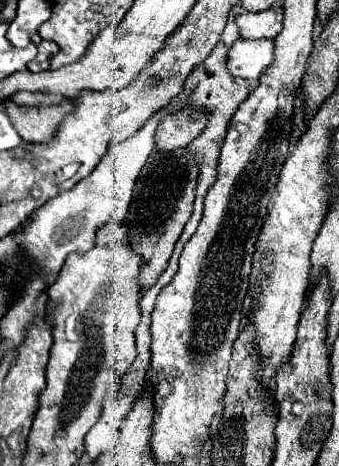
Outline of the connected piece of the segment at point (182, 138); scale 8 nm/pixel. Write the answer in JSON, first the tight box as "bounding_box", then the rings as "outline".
{"bounding_box":[155,108,205,152],"outline":[[[183,108],[175,114],[167,114],[157,126],[155,146],[165,152],[183,148],[201,134],[203,126],[205,114],[197,112],[195,108]]]}

